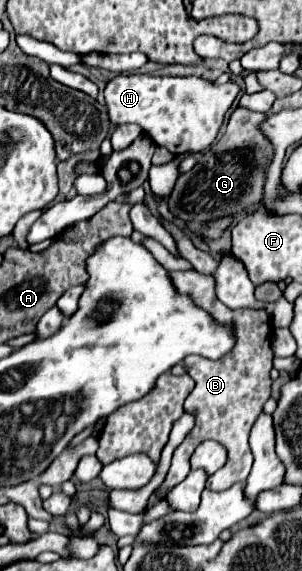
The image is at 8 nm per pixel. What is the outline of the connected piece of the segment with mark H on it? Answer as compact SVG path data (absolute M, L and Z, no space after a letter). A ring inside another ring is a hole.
M135 74L135 76L117 76L105 88L105 100L109 108L109 120L119 124L137 124L143 128L143 134L151 138L157 146L165 146L171 154L197 154L211 146L215 140L219 126L223 124L223 116L233 104L235 96L239 94L241 86L235 82L215 84L199 76L185 76L185 78L171 78L171 76L149 76L149 74Z

